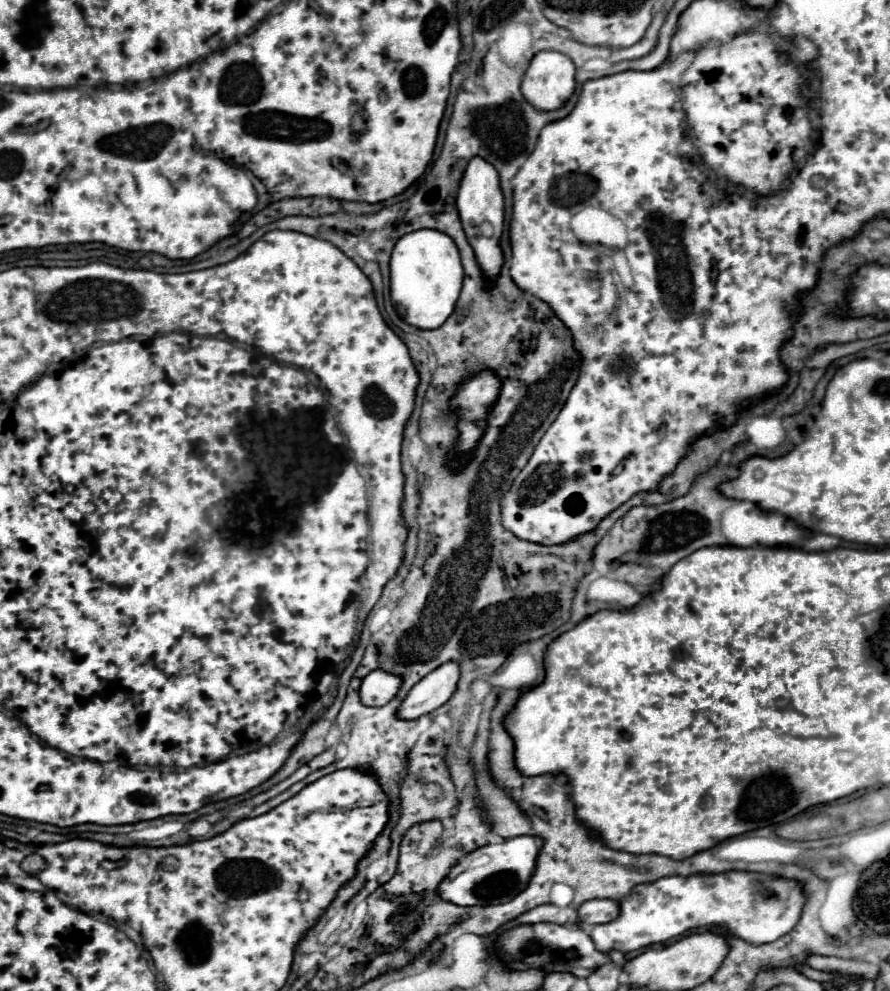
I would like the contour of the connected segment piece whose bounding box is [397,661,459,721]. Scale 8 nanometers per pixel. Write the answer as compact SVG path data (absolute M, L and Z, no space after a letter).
M449 661L449 665L441 665L441 669L435 669L427 677L423 677L417 685L411 687L411 691L405 695L397 709L399 719L419 719L421 715L427 715L449 701L449 697L457 689L457 665Z

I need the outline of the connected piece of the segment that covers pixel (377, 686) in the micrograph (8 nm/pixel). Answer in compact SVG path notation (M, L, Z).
M377 669L363 679L359 687L359 697L361 703L367 707L381 707L397 695L399 687L401 681L397 681L397 677L389 677L389 673L381 673L381 669Z

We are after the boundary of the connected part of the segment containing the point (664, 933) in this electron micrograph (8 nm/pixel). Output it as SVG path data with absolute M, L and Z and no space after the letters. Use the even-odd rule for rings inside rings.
M727 871L687 877L669 875L653 883L635 885L627 897L619 899L619 917L603 925L593 925L591 937L599 951L617 949L633 953L685 935L685 931L719 927L729 937L763 945L783 937L799 923L805 901L807 897L799 881L767 873Z

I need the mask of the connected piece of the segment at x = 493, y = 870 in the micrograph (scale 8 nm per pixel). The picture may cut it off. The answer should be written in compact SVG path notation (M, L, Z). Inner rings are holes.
M513 837L513 839L505 839L503 843L479 847L467 853L455 867L451 867L451 873L439 883L437 893L441 899L463 907L511 901L519 891L527 887L537 853L539 853L539 845L535 845L535 837ZM455 869L463 869L463 871L455 877Z

